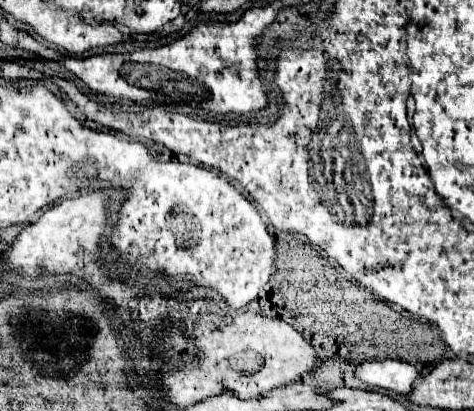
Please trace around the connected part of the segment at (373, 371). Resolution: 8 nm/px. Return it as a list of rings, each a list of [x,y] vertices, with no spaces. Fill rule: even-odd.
[[[364,361],[356,367],[354,375],[372,389],[386,389],[392,393],[408,395],[412,391],[412,383],[420,375],[410,363],[404,361]]]

